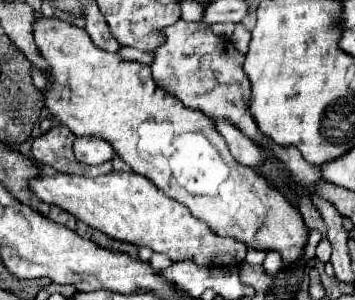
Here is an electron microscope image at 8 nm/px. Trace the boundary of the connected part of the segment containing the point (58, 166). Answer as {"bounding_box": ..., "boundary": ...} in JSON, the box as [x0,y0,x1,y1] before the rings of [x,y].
{"bounding_box":[32,125,112,177],"boundary":[[[54,125],[48,133],[32,141],[32,155],[36,161],[42,165],[50,165],[60,173],[68,175],[82,175],[82,177],[96,177],[112,171],[112,163],[102,163],[102,165],[84,165],[76,161],[72,143],[74,135],[68,131],[64,125]]]}

